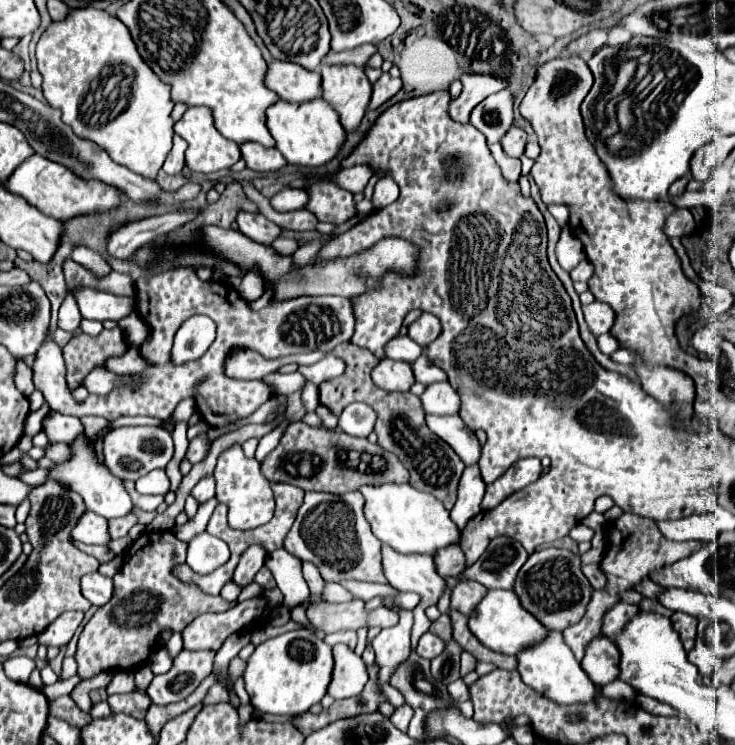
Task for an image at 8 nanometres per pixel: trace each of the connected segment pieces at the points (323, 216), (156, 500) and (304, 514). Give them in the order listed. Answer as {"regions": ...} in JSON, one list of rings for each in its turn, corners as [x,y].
{"regions":[[[[320,182],[312,186],[308,194],[310,202],[306,204],[306,210],[314,212],[320,222],[340,224],[356,214],[356,204],[352,200],[352,194],[332,182]]],[[[124,480],[124,486],[132,498],[132,503],[135,507],[143,511],[154,511],[157,507],[164,502],[164,496],[162,495],[141,495],[135,490],[135,483]]],[[[306,492],[304,504],[298,510],[298,518],[284,540],[284,548],[300,560],[310,560],[318,566],[320,574],[328,582],[344,578],[388,582],[382,574],[380,540],[372,534],[370,524],[364,518],[364,496],[360,492],[350,494],[328,494],[328,492]]]]}

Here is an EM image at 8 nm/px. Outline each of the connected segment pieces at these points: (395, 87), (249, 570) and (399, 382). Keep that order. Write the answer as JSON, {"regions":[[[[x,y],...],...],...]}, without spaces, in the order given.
{"regions":[[[[382,74],[382,78],[372,88],[374,88],[374,92],[372,92],[372,100],[370,100],[368,108],[376,110],[378,106],[388,102],[402,88],[402,80],[400,78],[392,78],[390,74]]],[[[250,544],[250,548],[242,554],[240,564],[234,572],[234,582],[238,582],[242,588],[248,586],[254,578],[254,574],[264,566],[266,560],[266,548],[262,544]]],[[[388,358],[380,360],[380,364],[372,370],[372,380],[386,392],[408,392],[410,386],[416,382],[412,364]]]]}

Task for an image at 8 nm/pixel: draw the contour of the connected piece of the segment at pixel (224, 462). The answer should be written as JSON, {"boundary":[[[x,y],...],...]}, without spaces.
{"boundary":[[[232,444],[228,450],[220,454],[214,470],[214,478],[216,478],[216,498],[218,502],[224,502],[228,506],[228,522],[232,528],[250,530],[266,524],[272,518],[274,494],[270,482],[262,476],[260,462],[250,460],[242,454],[240,444]]]}

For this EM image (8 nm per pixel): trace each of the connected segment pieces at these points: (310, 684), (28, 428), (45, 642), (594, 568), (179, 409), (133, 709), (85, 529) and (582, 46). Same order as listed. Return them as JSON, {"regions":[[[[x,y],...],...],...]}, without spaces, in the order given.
{"regions":[[[[304,628],[292,630],[256,646],[244,672],[246,692],[250,694],[250,702],[258,712],[298,716],[322,700],[330,684],[332,666],[332,648],[324,640],[316,638]]],[[[45,401],[43,406],[35,412],[30,411],[24,423],[23,435],[34,436],[42,429],[42,420],[48,414],[50,408]]],[[[72,612],[72,614],[60,614],[40,636],[38,636],[38,644],[50,648],[50,646],[56,646],[56,648],[62,648],[66,646],[76,628],[80,626],[84,614],[82,612]]],[[[586,564],[582,570],[584,570],[586,578],[590,580],[592,588],[598,590],[598,588],[604,588],[604,586],[606,586],[606,576],[604,576],[604,572],[600,570],[598,564]]],[[[192,398],[182,400],[171,415],[173,423],[176,425],[180,421],[188,421],[196,410],[195,402]]],[[[140,692],[114,694],[114,696],[108,696],[108,704],[110,704],[112,712],[126,712],[128,716],[144,720],[146,710],[150,706],[150,698],[146,694],[140,694]]],[[[86,512],[86,516],[82,516],[82,520],[76,524],[72,538],[84,544],[96,544],[96,546],[108,546],[110,542],[110,534],[108,534],[108,520],[94,514],[94,512]]],[[[592,30],[590,34],[574,40],[568,48],[570,50],[590,50],[590,52],[594,52],[594,50],[600,50],[606,44],[606,36],[608,36],[608,30]]]]}

